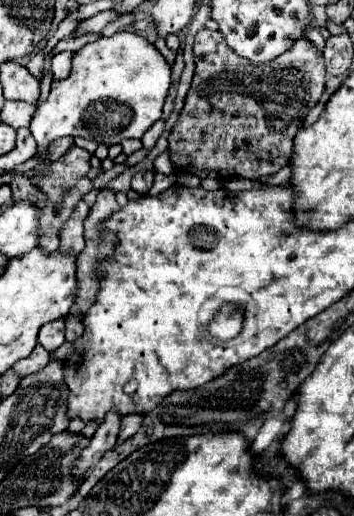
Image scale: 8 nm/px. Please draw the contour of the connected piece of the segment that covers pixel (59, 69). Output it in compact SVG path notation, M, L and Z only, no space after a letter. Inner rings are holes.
M63 51L53 55L51 67L53 67L53 81L61 81L69 75L71 71L71 61L73 61L73 51Z

